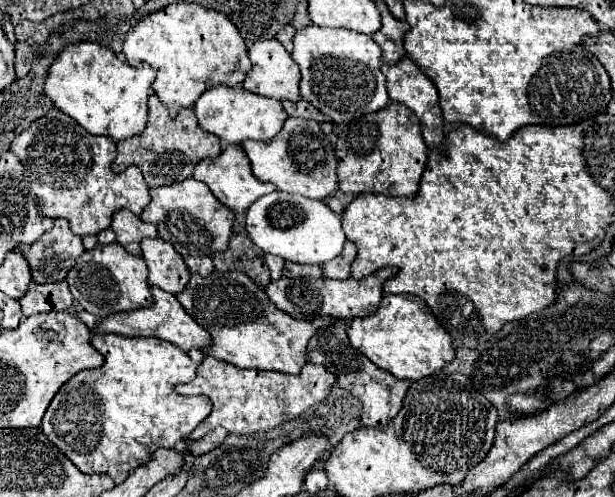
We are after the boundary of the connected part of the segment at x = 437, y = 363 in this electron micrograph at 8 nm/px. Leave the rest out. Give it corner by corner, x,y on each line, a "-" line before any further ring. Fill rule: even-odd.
389,295
387,299
381,303
375,315
355,317
351,321
347,335
355,349
359,349
383,371
407,381
429,377
455,359
451,335
437,323
423,299
417,297
417,301
413,301
403,295

